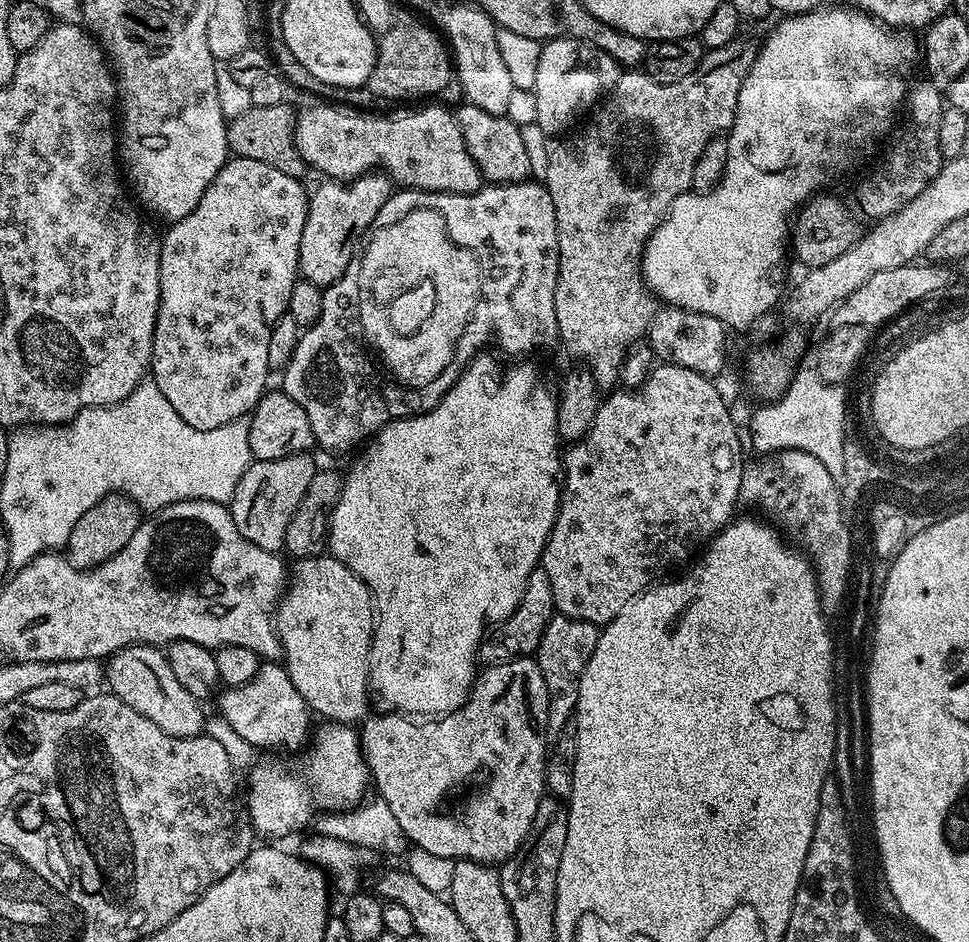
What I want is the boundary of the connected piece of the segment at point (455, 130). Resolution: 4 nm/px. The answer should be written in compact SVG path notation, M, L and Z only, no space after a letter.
M331 102L316 103L318 104L313 108L306 109L304 113L301 111L296 117L296 145L305 165L309 169L317 168L329 181L347 182L356 180L359 176L367 176L373 170L383 170L390 177L393 185L401 189L415 190L420 194L457 192L460 196L468 196L471 192L480 191L485 183L480 167L474 158L470 158L470 150L466 150L466 142L462 138L462 130L458 126L455 115L439 103L408 106L405 107L408 108L405 112L396 112L393 116L381 114L376 110L364 111L337 106Z

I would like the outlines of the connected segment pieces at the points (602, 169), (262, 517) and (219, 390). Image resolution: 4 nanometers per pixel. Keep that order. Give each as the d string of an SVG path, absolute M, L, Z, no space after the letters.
M743 38L732 40L728 45L718 46L717 49L707 49L703 64L697 66L694 74L686 74L686 78L682 78L682 82L674 82L673 84L654 82L654 78L650 78L647 72L643 70L621 71L618 82L612 87L611 92L603 97L602 103L591 113L591 116L593 115L592 121L577 136L570 137L565 144L560 144L557 148L555 145L549 151L548 165L546 166L546 174L542 177L542 183L552 195L554 214L556 215L560 265L558 266L558 278L554 290L554 311L557 314L559 343L565 344L578 359L585 360L583 363L595 378L600 390L612 390L617 387L620 379L620 368L624 364L629 348L647 337L648 328L652 325L652 319L658 311L658 300L657 297L653 296L647 284L644 283L644 271L640 269L640 263L644 260L644 248L648 245L648 240L654 234L654 230L667 216L668 207L674 202L674 198L691 189L694 178L694 162L698 162L702 150L706 150L708 143L717 139L721 134L727 133L728 129L732 127L738 106L738 90L742 90L742 82L754 62L757 51L758 48L755 43L752 45L750 41L743 40Z
M299 452L273 460L253 459L246 474L242 474L230 501L234 526L238 526L238 534L242 534L246 542L254 542L254 546L262 546L262 550L275 553L284 548L286 526L290 526L294 510L298 510L318 471L318 465L310 457L311 455Z
M237 156L229 158L218 170L214 182L206 186L206 194L194 206L186 218L169 223L168 233L163 233L160 242L160 305L152 343L152 363L150 365L151 379L155 380L158 390L166 394L166 402L178 410L178 418L198 430L214 430L218 426L226 426L230 422L247 417L256 407L260 397L269 387L268 375L270 369L266 353L270 347L270 334L278 318L285 316L290 302L290 294L296 285L300 271L300 243L302 228L306 226L308 217L309 193L304 193L301 181L290 174L282 174L282 170L274 170L274 166L266 166L266 162L254 162L254 158Z

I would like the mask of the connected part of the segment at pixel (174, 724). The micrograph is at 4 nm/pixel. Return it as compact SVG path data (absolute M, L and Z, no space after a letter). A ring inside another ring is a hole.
M131 644L128 648L118 650L106 660L106 688L111 695L117 696L126 706L138 710L142 718L150 718L158 730L166 730L174 738L190 738L199 736L204 732L206 712L203 712L201 701L196 700L190 690L182 687L182 682L174 678L174 670L170 670L170 662L167 655L159 647L150 644Z

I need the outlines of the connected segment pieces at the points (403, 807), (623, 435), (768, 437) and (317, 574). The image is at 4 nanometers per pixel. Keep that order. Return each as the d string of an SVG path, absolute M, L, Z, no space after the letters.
M513 658L499 664L485 667L477 675L472 692L468 695L468 701L458 710L439 718L428 718L423 722L417 722L404 714L388 714L392 716L372 716L364 724L364 732L359 733L360 750L364 753L364 760L368 764L368 774L371 783L378 791L379 799L390 806L394 818L398 818L398 826L402 826L404 837L409 845L421 848L440 860L455 862L458 860L474 860L480 864L489 866L503 865L516 853L528 837L530 826L534 822L534 814L538 814L538 806L545 799L545 761L550 755L550 741L548 739L548 691L546 690L546 678L542 678L542 670L532 658Z
M661 363L652 368L640 388L616 390L605 395L599 401L592 428L569 447L572 448L569 452L567 449L563 453L560 512L556 515L556 521L542 557L542 567L548 575L552 591L552 603L559 615L569 616L575 620L585 620L597 626L610 623L620 610L627 606L629 600L635 600L653 581L660 578L655 578L655 576L662 575L664 568L670 567L679 556L693 555L692 557L695 557L708 541L713 536L717 536L733 519L732 511L740 504L740 487L746 455L744 456L744 448L740 445L740 436L736 433L736 424L728 413L728 404L724 401L723 394L712 384L715 383L709 377L698 374L694 370L686 370L677 364Z
M801 367L793 373L793 378L789 384L787 390L780 397L777 397L776 400L759 405L760 408L751 416L750 424L748 426L750 430L750 440L753 446L756 448L756 452L760 454L767 454L769 452L777 452L782 449L800 449L803 452L808 452L814 455L814 458L818 458L820 462L826 467L832 477L842 473L844 467L844 439L848 436L848 431L846 431L846 396L844 394L844 388L841 385L827 384L820 376L817 376L815 369L811 367L804 368Z
M321 554L319 556L306 556L295 561L296 565L291 565L290 579L283 589L279 604L276 605L276 633L280 639L282 649L282 663L288 670L290 682L302 694L302 698L308 703L309 709L317 717L323 718L328 722L337 724L355 725L355 720L360 720L368 712L368 696L370 697L370 685L368 683L368 651L372 649L372 634L374 631L374 601L368 587L357 578L351 570L342 562L338 562L331 554Z

